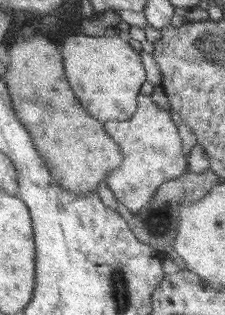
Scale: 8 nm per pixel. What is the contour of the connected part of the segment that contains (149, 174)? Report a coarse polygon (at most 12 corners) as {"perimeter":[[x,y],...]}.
{"perimeter":[[151,96],[111,121],[125,165],[107,183],[136,214],[189,171],[177,127]]}

